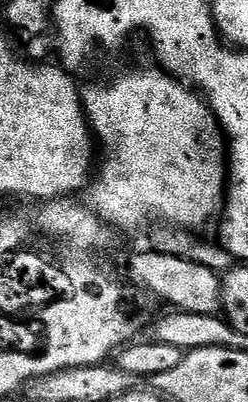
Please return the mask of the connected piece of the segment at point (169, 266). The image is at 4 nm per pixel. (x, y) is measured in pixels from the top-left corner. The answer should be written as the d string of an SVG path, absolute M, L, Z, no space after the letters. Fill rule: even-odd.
M158 252L135 254L127 262L127 274L143 290L168 302L168 307L185 314L219 314L222 307L222 281L214 270L177 256Z

